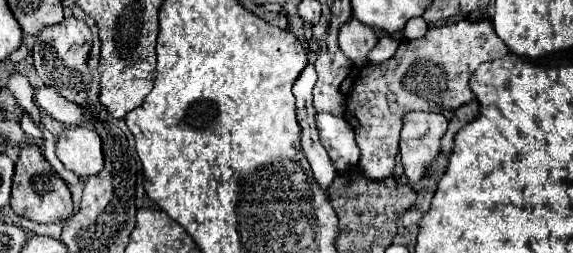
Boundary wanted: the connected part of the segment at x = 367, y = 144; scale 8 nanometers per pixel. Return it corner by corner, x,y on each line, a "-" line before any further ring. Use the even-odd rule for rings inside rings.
489,20
455,22
429,28
419,40
401,40
393,58
383,64
367,64
359,70
353,90
347,96
347,122
355,128
357,146
361,150
359,166
369,178
385,178
393,172
399,152
399,134
403,114
411,110
457,110
475,96
467,88
471,72
487,60
501,58
509,52
503,40
495,34
-
353,98
359,108
353,108

